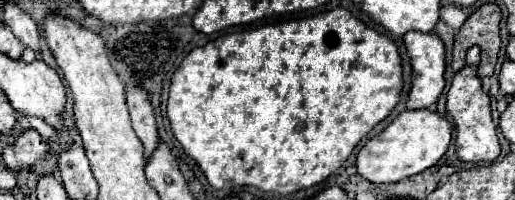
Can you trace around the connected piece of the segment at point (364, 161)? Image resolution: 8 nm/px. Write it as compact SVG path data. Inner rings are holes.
M406 109L360 149L356 167L358 173L372 183L394 183L432 167L448 151L450 139L452 125L448 119L430 109Z

